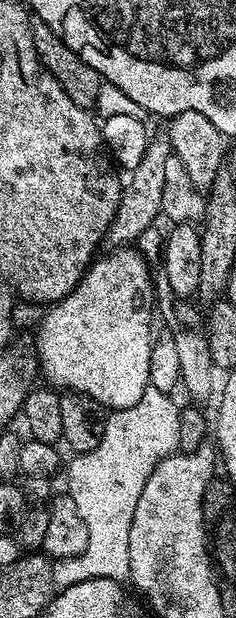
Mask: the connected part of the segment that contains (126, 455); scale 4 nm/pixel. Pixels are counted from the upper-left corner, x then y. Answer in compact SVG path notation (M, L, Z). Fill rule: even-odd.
M148 387L131 407L117 409L106 414L103 423L103 434L93 447L93 451L72 456L71 466L67 469L67 489L69 499L77 503L77 511L89 531L89 541L85 543L85 551L76 557L65 557L56 560L51 567L51 580L59 589L68 589L89 579L113 579L126 582L131 576L129 571L129 527L133 523L133 515L137 511L137 499L141 499L141 491L145 487L145 479L157 467L161 459L170 457L178 450L178 419L180 406L171 402L172 394Z

